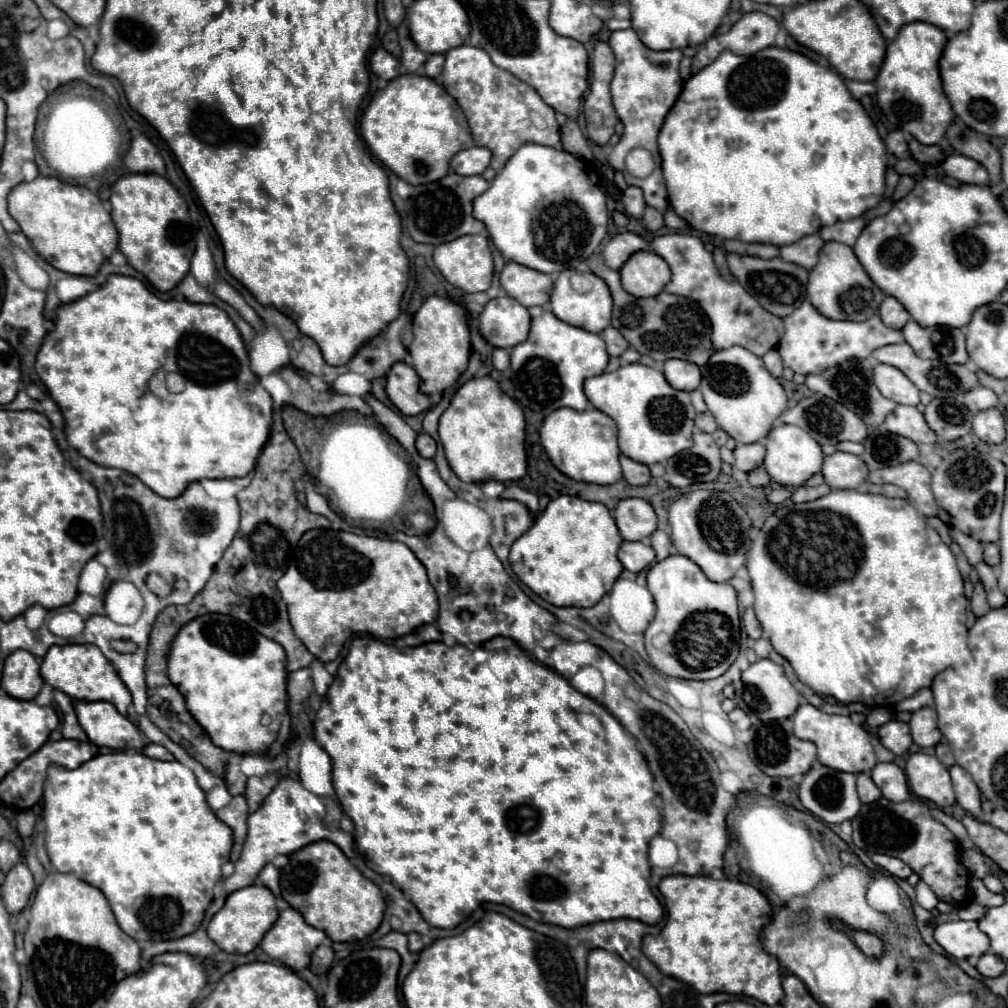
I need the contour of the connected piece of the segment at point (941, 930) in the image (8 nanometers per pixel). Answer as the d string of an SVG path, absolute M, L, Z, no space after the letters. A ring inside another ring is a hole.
M965 920L943 922L935 928L935 940L953 958L969 958L969 956L979 958L989 950L987 934L979 930L977 922Z

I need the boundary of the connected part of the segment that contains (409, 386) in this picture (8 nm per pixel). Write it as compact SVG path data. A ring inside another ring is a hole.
M395 362L385 376L385 392L389 400L403 412L405 416L417 416L429 410L429 396L419 392L419 376L417 372L405 364Z

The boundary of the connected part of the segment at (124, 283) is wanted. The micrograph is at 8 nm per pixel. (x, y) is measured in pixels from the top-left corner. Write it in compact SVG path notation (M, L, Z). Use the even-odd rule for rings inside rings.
M111 274L103 286L97 290L69 302L61 304L57 308L57 320L55 328L45 336L37 360L35 360L35 372L45 384L49 396L57 402L61 408L61 414L65 418L65 436L67 442L85 458L91 462L97 462L101 466L109 468L119 468L125 470L133 476L137 476L145 486L149 486L155 494L163 498L175 498L183 494L183 490L201 478L239 478L247 476L255 464L257 458L269 438L271 432L271 414L273 414L273 402L269 392L263 390L263 386L257 382L257 376L249 368L249 356L247 348L243 344L243 338L231 318L217 306L213 304L191 304L187 300L161 300L157 298L141 280L133 276L121 276L121 274ZM167 372L179 372L185 376L187 386L181 394L171 394L165 386L165 374Z

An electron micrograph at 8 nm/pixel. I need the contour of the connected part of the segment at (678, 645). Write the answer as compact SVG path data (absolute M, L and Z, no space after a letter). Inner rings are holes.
M681 554L669 556L663 562L655 562L647 570L647 588L653 594L657 606L657 616L645 630L645 648L651 664L665 676L685 680L711 680L725 674L739 654L739 612L735 588L729 582L711 582L693 560ZM659 634L669 636L669 646L653 646L651 640Z

